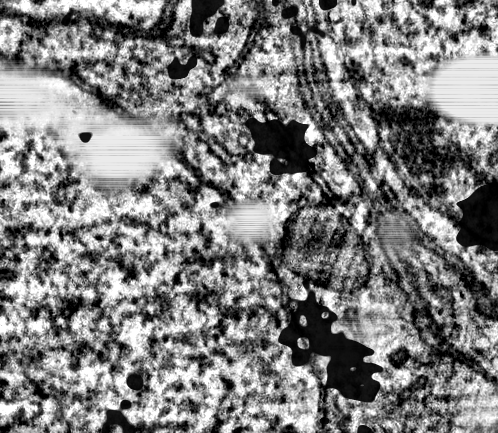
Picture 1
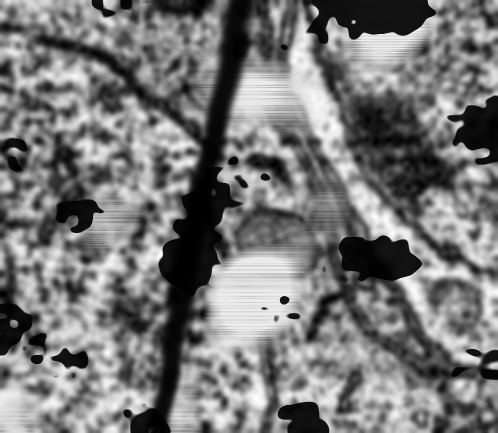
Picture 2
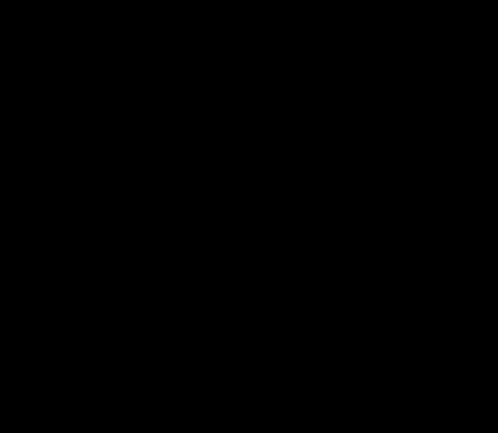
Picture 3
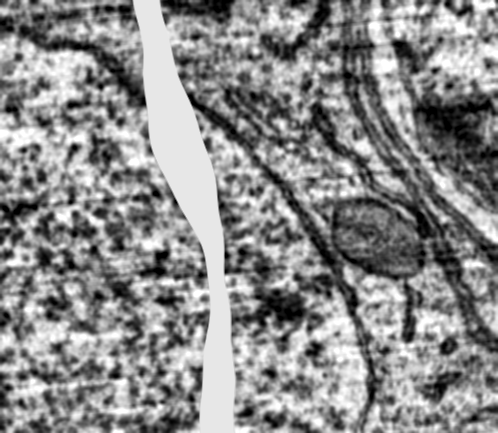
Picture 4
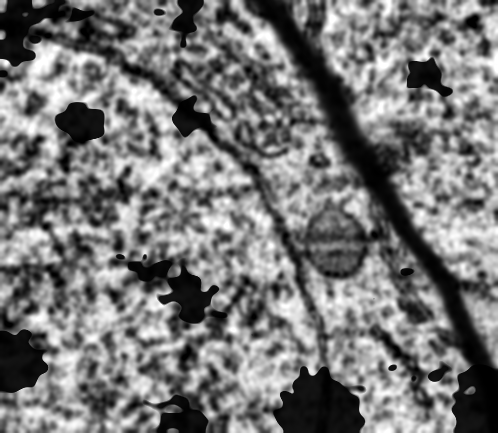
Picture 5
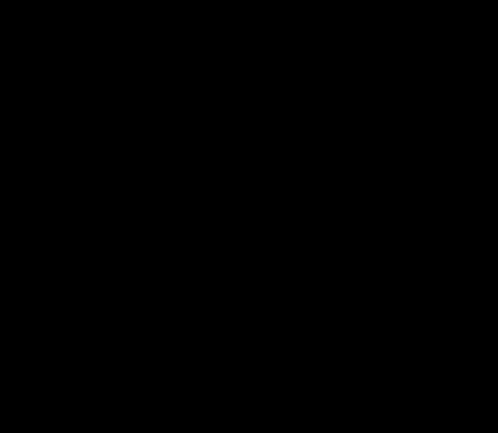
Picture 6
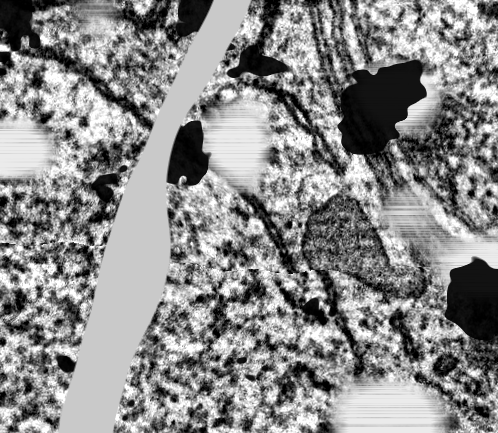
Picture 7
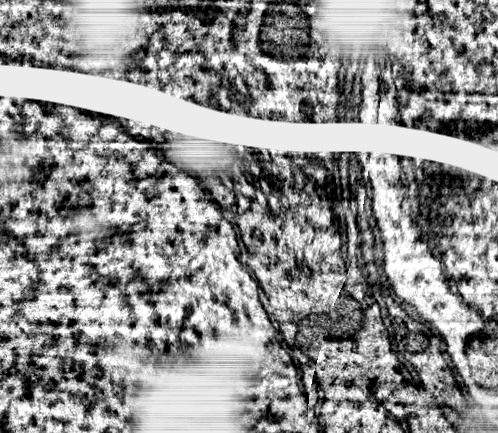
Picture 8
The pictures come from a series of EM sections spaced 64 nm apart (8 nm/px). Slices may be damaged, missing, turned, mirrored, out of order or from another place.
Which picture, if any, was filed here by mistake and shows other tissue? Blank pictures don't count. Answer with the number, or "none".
none

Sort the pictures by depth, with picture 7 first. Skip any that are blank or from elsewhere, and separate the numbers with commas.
7, 1, 4, 2, 8, 5

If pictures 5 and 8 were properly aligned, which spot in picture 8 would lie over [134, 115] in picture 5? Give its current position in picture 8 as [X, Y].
[140, 178]

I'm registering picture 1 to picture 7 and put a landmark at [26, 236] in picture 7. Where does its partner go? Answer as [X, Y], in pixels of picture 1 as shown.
[48, 258]

